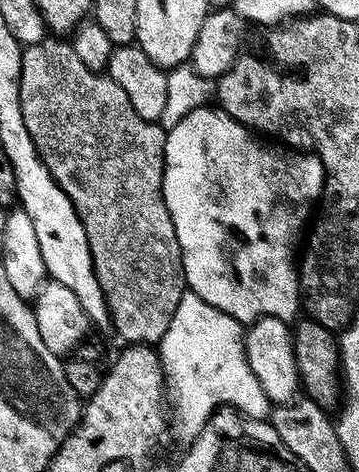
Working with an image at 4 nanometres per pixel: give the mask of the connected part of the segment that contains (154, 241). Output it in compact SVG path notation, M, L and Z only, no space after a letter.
M46 37L42 41L27 44L23 48L20 104L22 105L22 121L26 121L26 130L30 132L30 141L34 141L34 149L38 149L38 157L44 162L56 184L66 193L66 197L70 197L70 201L82 221L82 229L86 229L86 241L90 245L94 273L98 277L98 285L106 297L110 327L113 327L124 338L125 344L159 344L166 329L170 329L170 321L174 321L174 309L178 309L178 301L182 301L186 290L182 249L178 245L178 233L174 229L170 209L166 209L164 200L164 154L168 140L166 131L159 122L146 121L146 117L141 117L135 111L134 105L130 105L130 97L126 97L126 93L122 89L122 85L118 85L118 81L114 81L106 73L91 71L89 67L82 65L82 60L78 58L78 53L74 53L71 42L60 37Z

